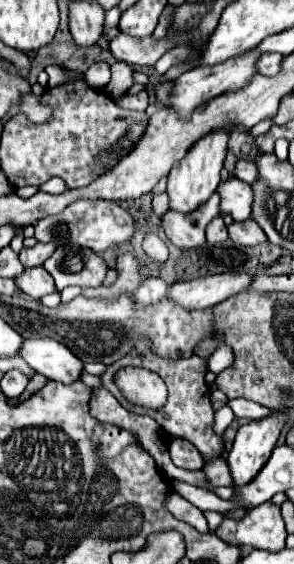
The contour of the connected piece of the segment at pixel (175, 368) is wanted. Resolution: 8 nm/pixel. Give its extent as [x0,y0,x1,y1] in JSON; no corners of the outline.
[98,345,224,461]

